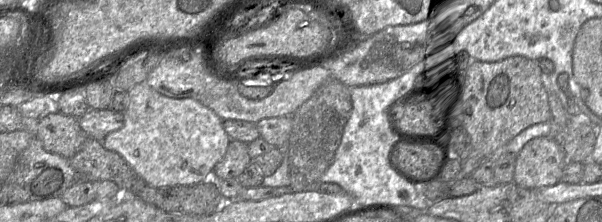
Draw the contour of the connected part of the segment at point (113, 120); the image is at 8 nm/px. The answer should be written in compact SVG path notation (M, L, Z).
M107 109L89 110L78 119L79 126L88 138L102 141L109 133L119 130L124 125L122 112Z

